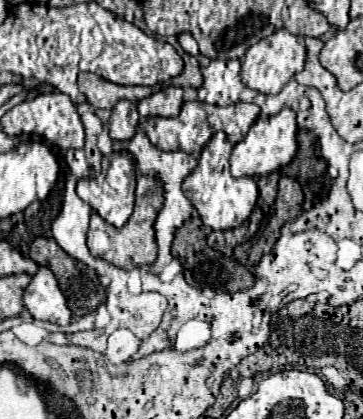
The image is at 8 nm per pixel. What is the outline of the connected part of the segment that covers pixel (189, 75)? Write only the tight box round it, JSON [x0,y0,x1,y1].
[164,36,202,88]

